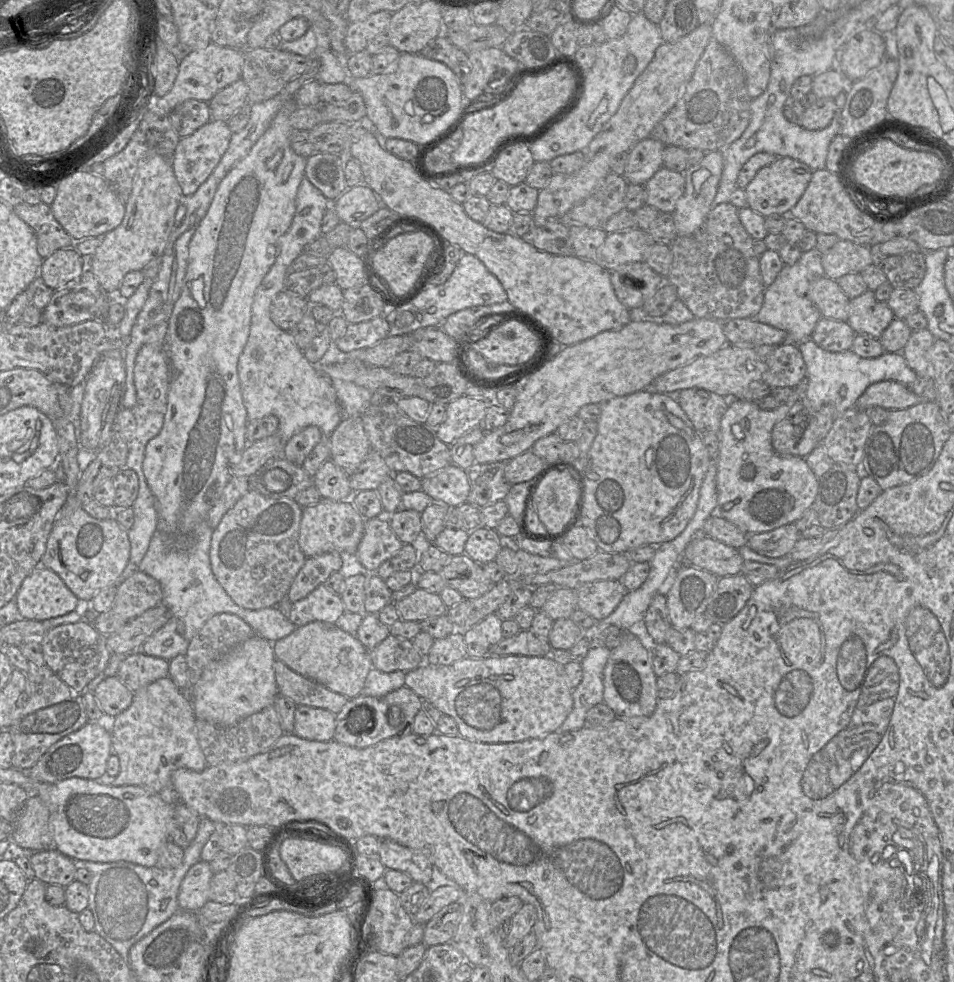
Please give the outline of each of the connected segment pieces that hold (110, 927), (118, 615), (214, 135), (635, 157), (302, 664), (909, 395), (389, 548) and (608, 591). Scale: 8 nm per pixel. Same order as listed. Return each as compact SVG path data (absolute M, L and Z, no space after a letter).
M200 818L197 834L184 849L181 865L172 870L158 866L145 867L126 861L99 863L73 860L76 869L85 868L91 874L88 886L88 909L94 919L94 931L105 939L128 963L131 947L156 927L179 911L178 892L187 871L200 859L203 846L218 825Z
M137 571L118 586L113 605L106 612L97 614L92 625L103 635L110 635L146 610L162 604L163 593L160 583L148 574Z
M210 120L191 135L180 139L170 162L183 199L193 195L217 167L228 148L231 134L227 122Z
M652 137L635 144L629 151L629 160L624 177L629 184L645 183L663 167L663 150L665 145Z
M314 621L296 627L291 634L273 643L273 651L276 659L291 670L348 699L362 693L366 678L372 669L370 651L356 636L332 623Z
M897 381L875 382L858 398L855 407L866 410L880 406L887 410L906 409L922 401L922 397L906 385Z
M382 511L377 517L365 520L364 533L355 556L368 574L376 574L378 568L394 557L403 545Z
M621 580L593 581L582 585L576 591L578 609L597 621L614 612L628 592Z

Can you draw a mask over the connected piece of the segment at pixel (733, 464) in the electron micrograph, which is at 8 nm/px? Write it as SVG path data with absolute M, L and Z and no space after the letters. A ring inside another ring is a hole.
M730 399L721 419L719 454L714 460L718 498L713 515L728 520L747 534L767 532L794 523L815 500L818 477L805 458L781 456L772 446L773 427L791 406L781 403L775 409L764 410L753 401Z

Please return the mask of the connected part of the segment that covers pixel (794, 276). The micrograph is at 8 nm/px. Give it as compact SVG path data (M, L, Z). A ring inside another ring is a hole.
M816 249L802 252L799 260L785 266L772 284L765 288L764 301L755 319L758 322L784 330L788 333L788 341L795 344L811 339L812 332L822 318L820 311L808 298L808 288L814 279L825 276L822 266L822 254Z

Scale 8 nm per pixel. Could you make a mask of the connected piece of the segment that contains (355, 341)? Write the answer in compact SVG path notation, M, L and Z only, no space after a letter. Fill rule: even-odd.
M385 316L349 324L345 335L335 342L335 345L344 353L367 348L389 336L389 324Z

